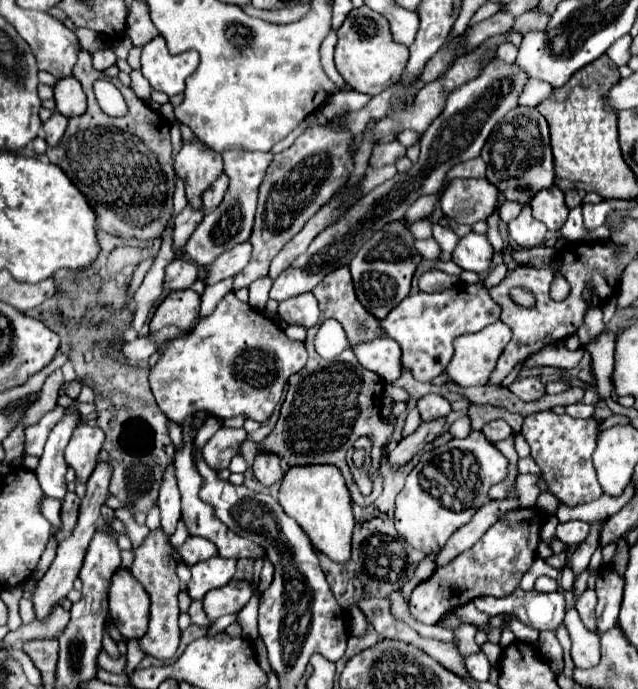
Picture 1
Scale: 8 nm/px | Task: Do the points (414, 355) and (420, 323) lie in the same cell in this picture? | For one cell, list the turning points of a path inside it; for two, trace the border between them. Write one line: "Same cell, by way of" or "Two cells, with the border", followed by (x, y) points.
Same cell, by way of (421, 340)

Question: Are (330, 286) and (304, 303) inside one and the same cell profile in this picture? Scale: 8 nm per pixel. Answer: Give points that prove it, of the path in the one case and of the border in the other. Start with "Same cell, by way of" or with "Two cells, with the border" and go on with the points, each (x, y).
Two cells, with the border (312, 292), (315, 295), (315, 298), (318, 300), (318, 307), (320, 308), (318, 325)

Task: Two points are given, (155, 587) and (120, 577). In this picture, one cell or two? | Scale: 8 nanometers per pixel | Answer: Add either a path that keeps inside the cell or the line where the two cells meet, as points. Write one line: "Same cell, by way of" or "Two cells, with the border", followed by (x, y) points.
Two cells, with the border (129, 570), (150, 598), (148, 630), (139, 639)

